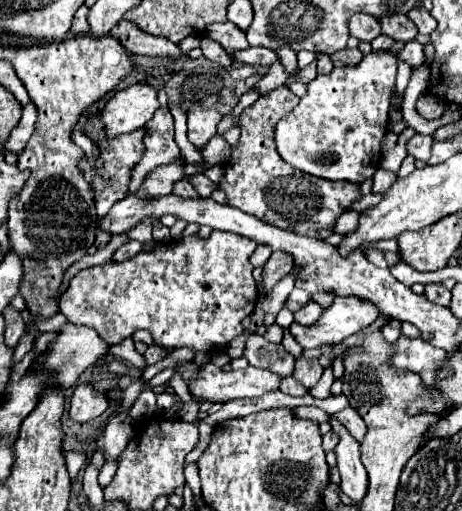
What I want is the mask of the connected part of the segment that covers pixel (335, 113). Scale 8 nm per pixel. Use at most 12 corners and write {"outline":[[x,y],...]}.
{"outline":[[397,60],[333,68],[275,126],[279,156],[353,184],[379,168]]}

